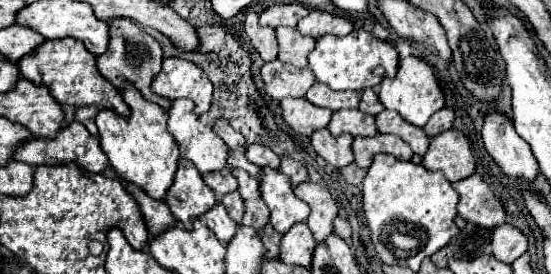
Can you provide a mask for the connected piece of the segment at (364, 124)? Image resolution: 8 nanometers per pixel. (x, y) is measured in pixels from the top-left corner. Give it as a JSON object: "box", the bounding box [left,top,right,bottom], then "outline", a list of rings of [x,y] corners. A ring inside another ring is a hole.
{"box":[328,109,378,137],"outline":[[[360,109],[334,111],[328,129],[330,129],[330,133],[334,133],[334,137],[338,137],[340,133],[350,133],[354,137],[358,137],[358,135],[374,137],[378,133],[378,129],[374,125],[374,117],[368,113],[362,113]]]}

